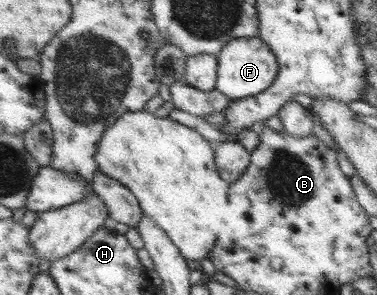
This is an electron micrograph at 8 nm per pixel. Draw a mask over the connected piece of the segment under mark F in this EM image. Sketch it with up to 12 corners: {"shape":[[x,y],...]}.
{"shape":[[258,36],[232,38],[218,57],[232,101],[265,92],[278,58]]}

